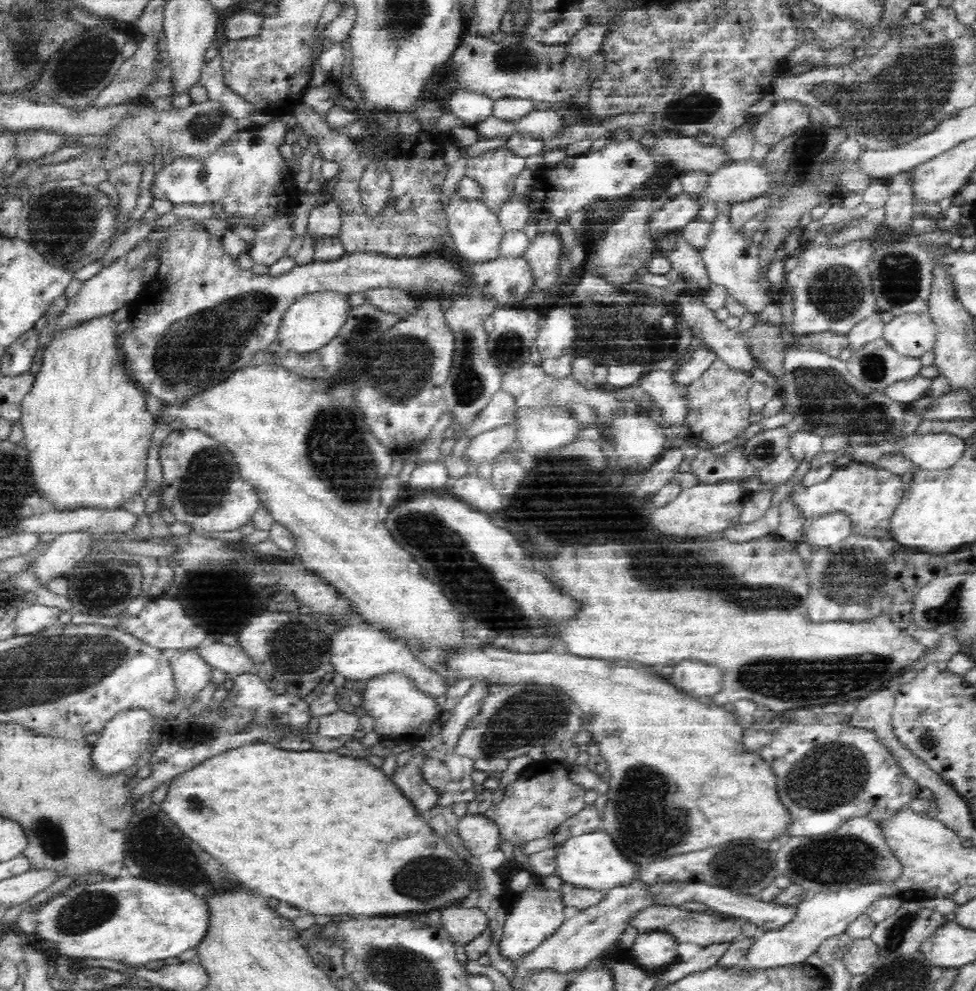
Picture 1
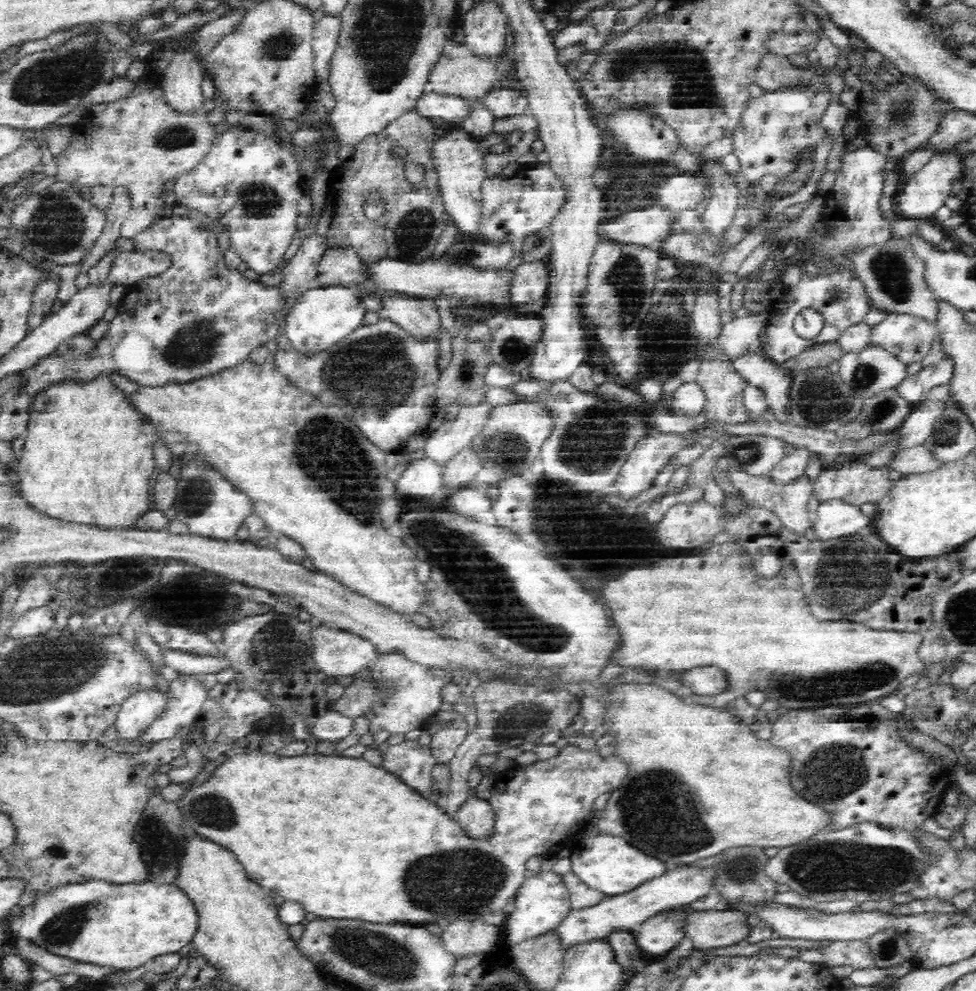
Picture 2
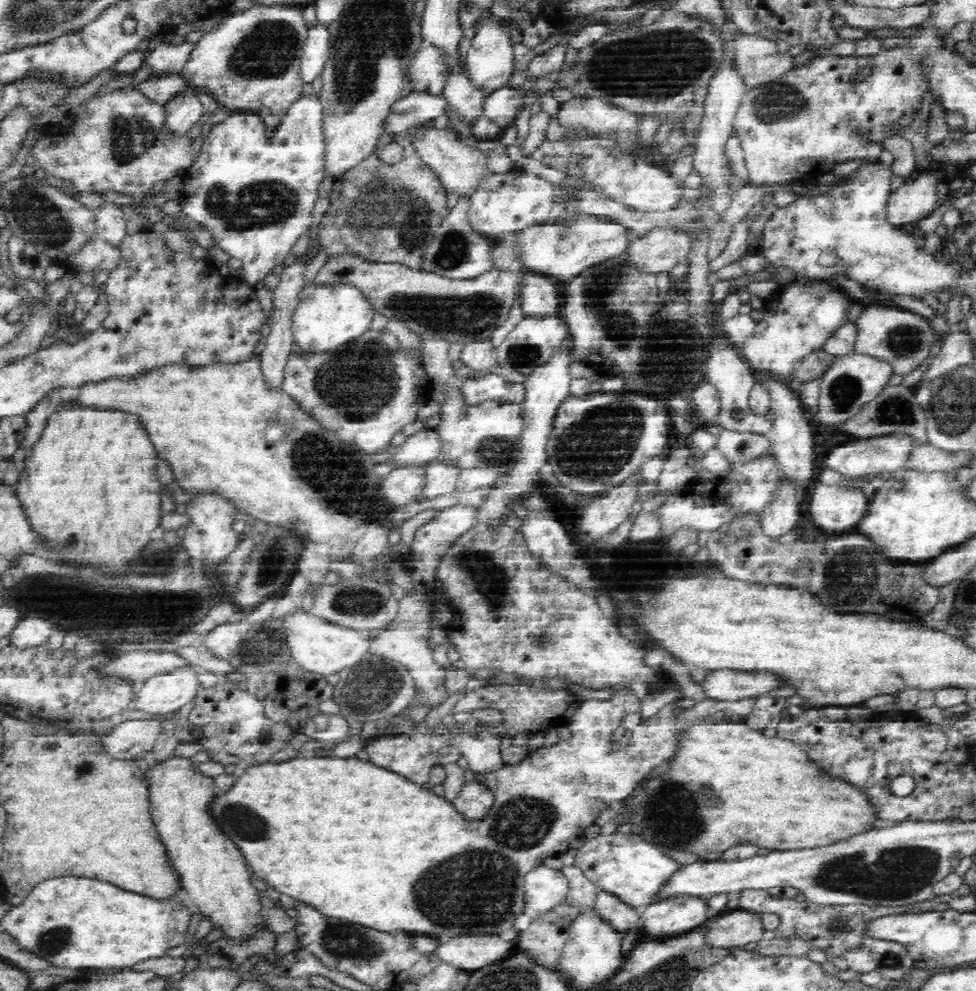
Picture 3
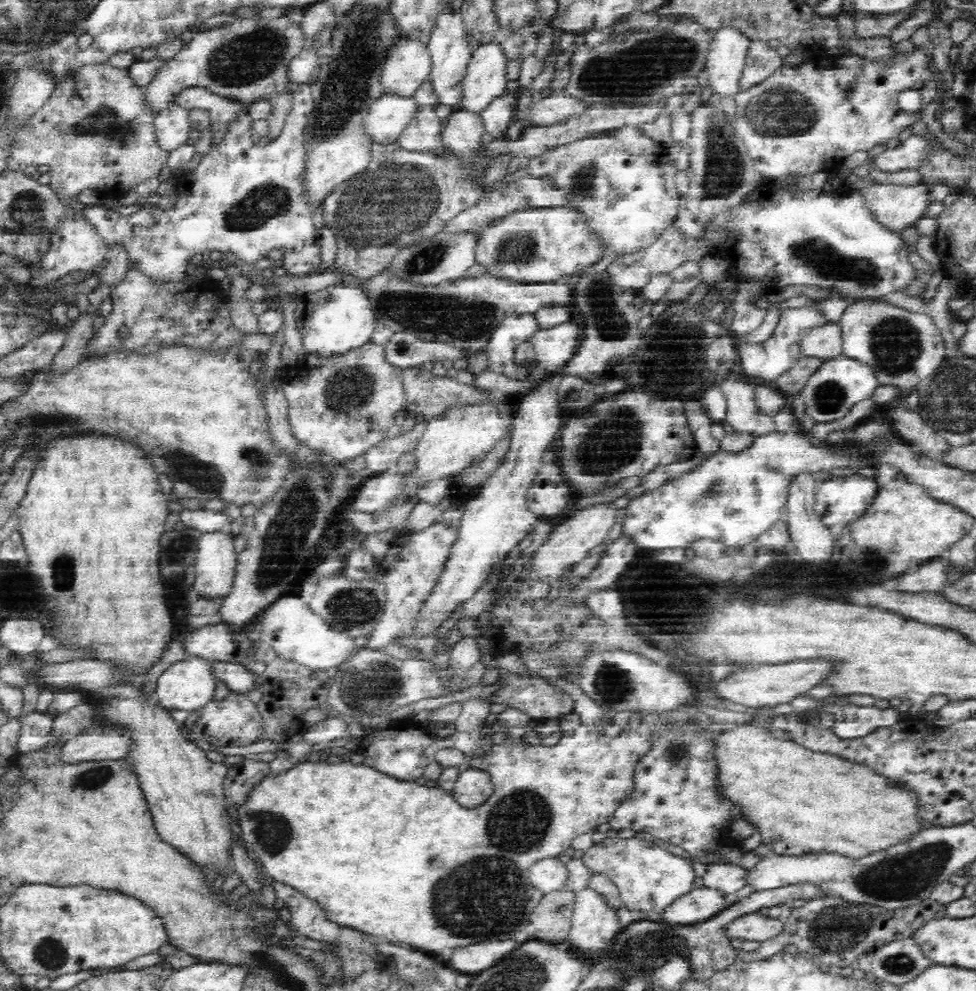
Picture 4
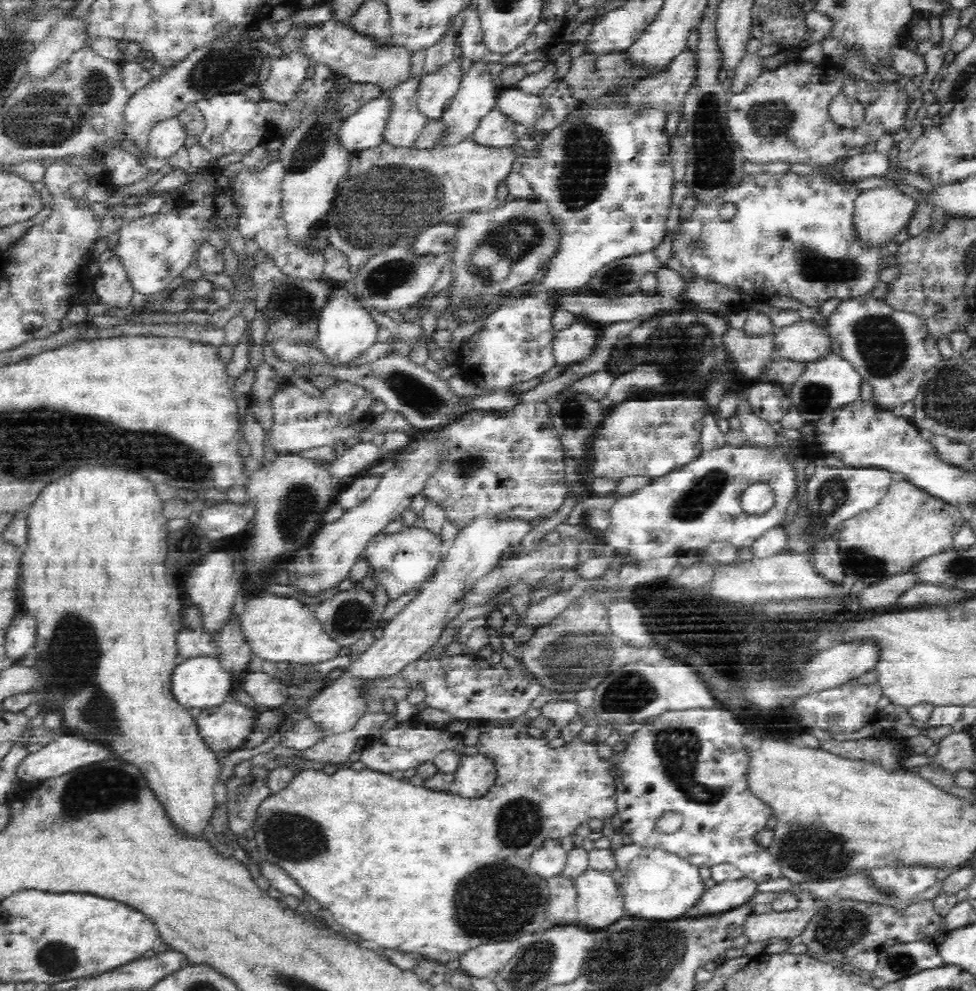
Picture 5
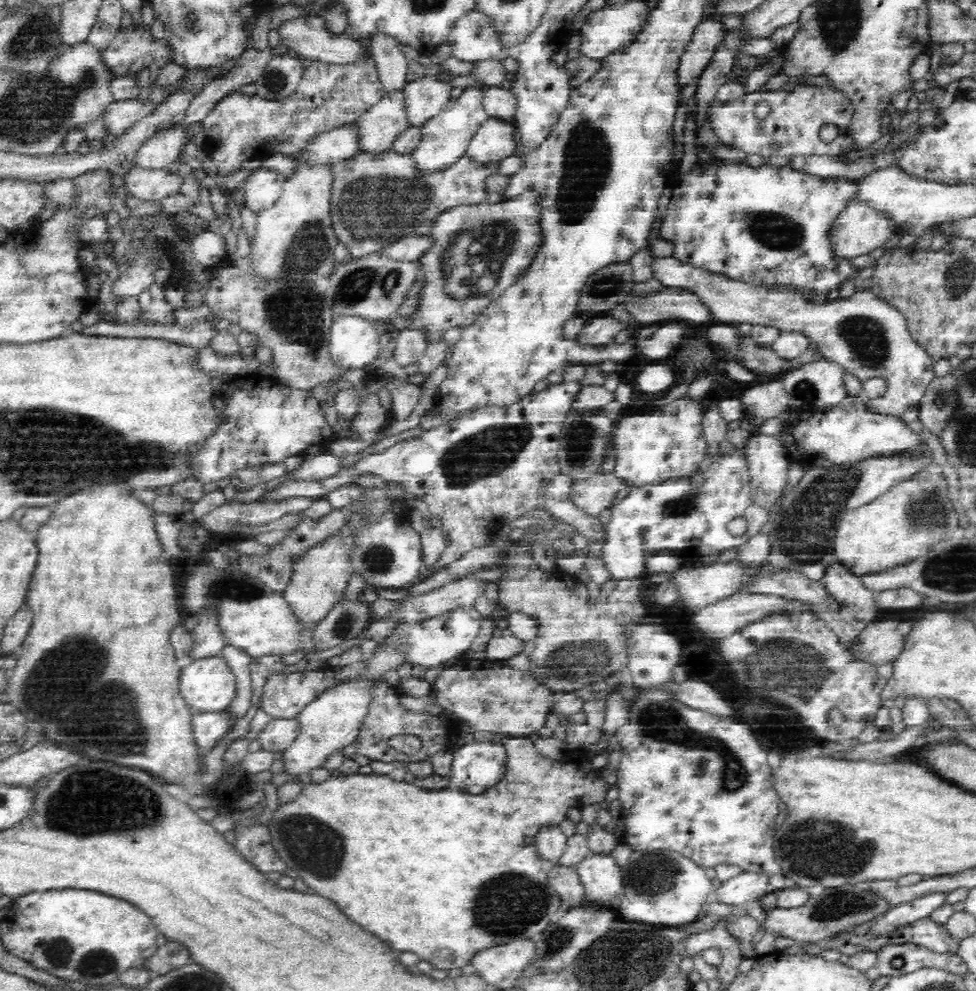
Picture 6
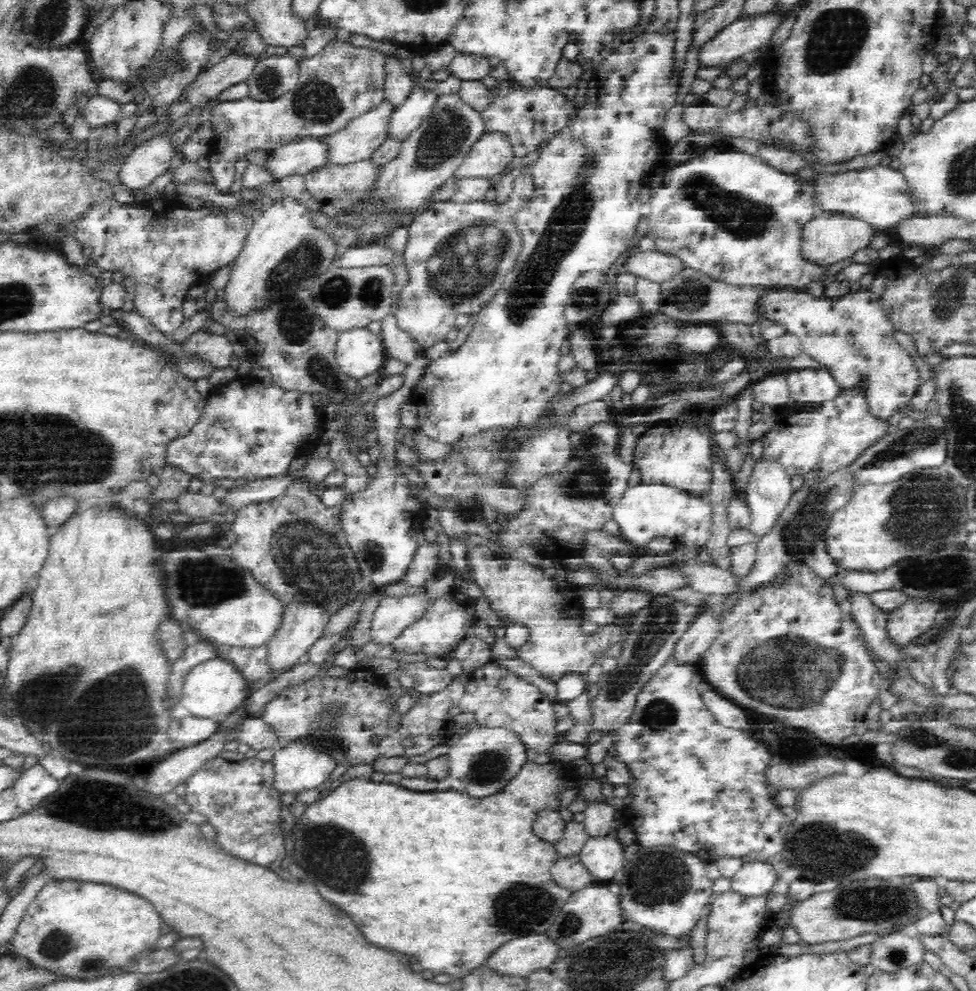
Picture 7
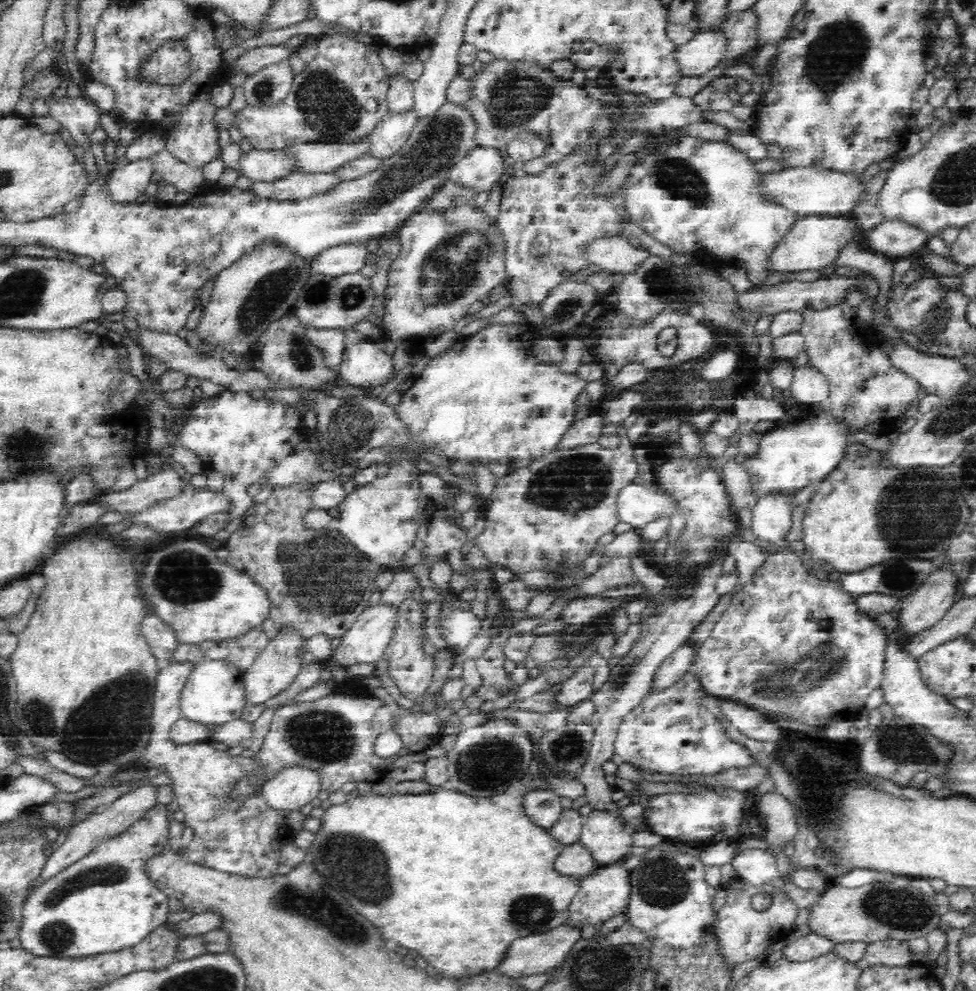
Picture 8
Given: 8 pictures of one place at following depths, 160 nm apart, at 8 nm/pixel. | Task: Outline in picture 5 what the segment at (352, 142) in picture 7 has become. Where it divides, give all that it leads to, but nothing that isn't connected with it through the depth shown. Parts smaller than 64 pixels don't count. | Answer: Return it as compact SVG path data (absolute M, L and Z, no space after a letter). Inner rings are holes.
M421 77L408 79L390 90L393 100L392 120L386 130L386 141L400 148L414 148L434 118L419 107L417 90Z

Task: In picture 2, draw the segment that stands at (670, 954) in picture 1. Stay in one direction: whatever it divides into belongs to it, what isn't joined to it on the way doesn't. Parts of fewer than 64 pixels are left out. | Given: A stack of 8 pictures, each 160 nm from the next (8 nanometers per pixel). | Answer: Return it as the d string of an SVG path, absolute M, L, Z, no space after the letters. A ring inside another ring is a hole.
M664 909L633 930L634 942L638 949L656 960L662 960L684 938L682 923L675 918L677 912Z

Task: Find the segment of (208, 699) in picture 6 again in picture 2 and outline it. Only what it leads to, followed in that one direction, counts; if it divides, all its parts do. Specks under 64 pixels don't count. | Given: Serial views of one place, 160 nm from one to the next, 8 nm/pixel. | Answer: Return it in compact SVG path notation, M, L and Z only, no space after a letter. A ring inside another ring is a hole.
M144 691L125 700L118 709L113 722L116 738L132 742L136 738L146 738L150 725L161 715L166 702L166 694L159 691Z

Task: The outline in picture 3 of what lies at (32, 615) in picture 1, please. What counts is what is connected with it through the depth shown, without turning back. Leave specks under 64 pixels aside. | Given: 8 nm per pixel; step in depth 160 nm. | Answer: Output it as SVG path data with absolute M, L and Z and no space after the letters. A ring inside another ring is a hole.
M22 618L9 633L11 644L20 648L37 646L50 637L55 624L44 618Z

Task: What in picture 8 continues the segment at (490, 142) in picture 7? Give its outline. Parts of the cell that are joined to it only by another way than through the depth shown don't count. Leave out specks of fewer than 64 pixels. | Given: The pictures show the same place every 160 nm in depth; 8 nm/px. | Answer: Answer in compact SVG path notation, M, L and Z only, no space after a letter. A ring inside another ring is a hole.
M477 145L450 172L449 180L488 192L502 177L507 158L494 145Z

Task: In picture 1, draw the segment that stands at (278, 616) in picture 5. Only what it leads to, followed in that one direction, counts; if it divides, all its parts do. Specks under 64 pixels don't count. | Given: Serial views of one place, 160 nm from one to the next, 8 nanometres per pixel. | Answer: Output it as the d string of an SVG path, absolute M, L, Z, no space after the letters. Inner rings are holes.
M356 621L350 628L336 631L332 637L330 654L336 672L352 681L356 682L364 679L372 681L381 679L384 676L402 676L404 679L409 680L420 692L431 696L444 694L440 685L438 685L438 681L436 681L436 677L424 672L406 647L391 639L376 627L368 627L366 624Z

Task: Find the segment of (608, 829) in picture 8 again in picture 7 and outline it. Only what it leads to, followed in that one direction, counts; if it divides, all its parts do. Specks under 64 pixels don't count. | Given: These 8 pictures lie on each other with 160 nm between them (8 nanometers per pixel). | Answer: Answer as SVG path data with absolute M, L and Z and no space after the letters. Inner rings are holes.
M608 836L589 838L577 857L590 874L592 886L614 887L613 878L622 868L625 853L618 839Z

